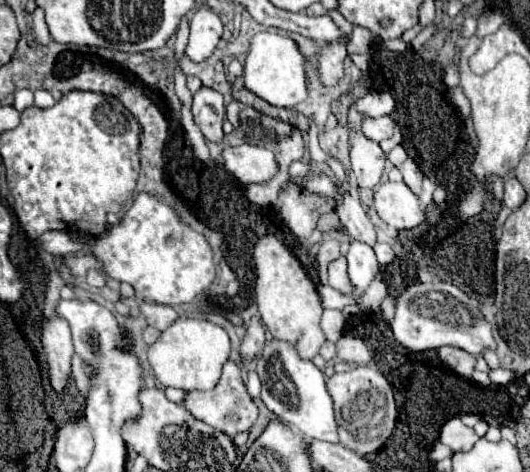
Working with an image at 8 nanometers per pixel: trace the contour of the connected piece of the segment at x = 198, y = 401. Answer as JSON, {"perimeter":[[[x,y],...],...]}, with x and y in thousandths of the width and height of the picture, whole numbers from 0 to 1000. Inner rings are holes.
{"perimeter":[[[428,765],[421,773],[417,803],[398,828],[360,828],[360,833],[353,833],[353,845],[345,850],[345,858],[353,862],[353,871],[368,888],[379,888],[383,896],[391,896],[391,900],[436,922],[436,926],[455,917],[455,913],[466,913],[477,900],[477,892],[485,888],[485,879],[489,879],[485,858],[477,854],[477,845],[470,841],[470,833],[462,824],[451,778],[443,769],[436,769],[436,765]]]}

